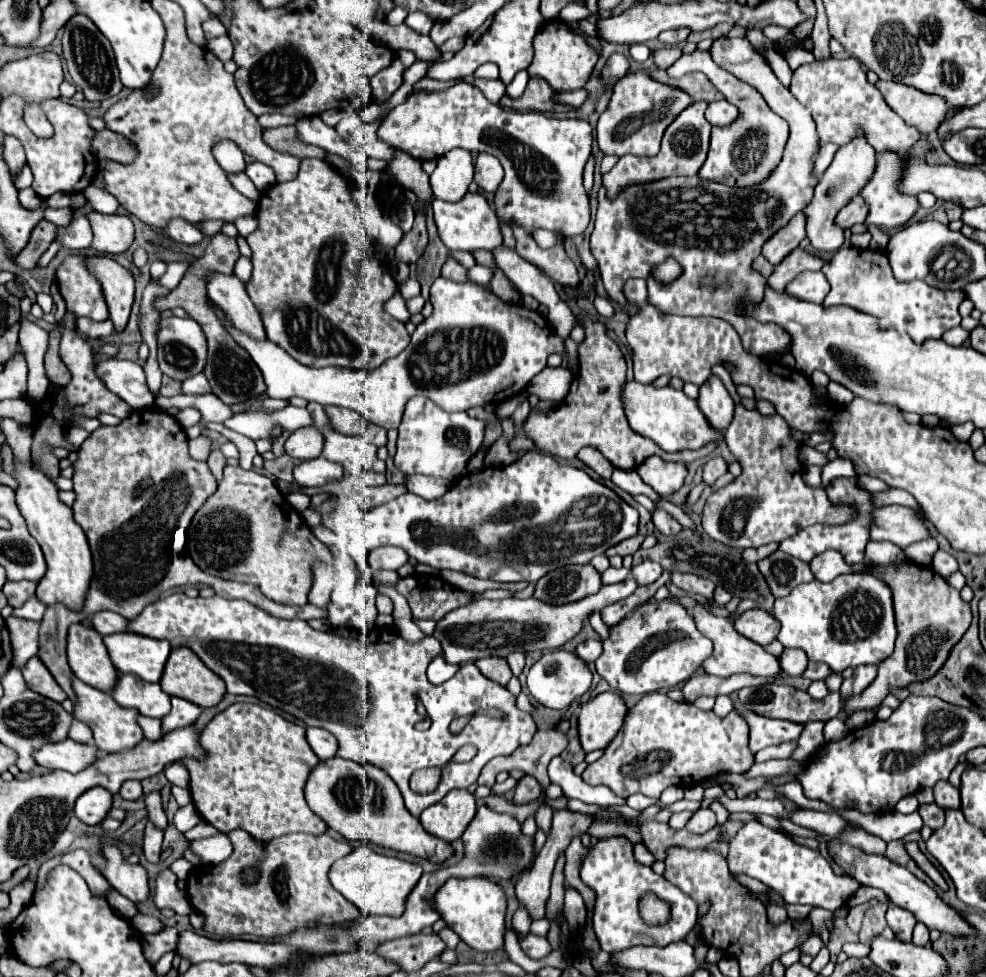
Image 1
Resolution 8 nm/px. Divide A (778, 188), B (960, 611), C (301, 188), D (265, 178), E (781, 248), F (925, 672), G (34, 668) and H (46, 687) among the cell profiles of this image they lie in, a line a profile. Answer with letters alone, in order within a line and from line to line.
A
B F
C
D
E
G H

